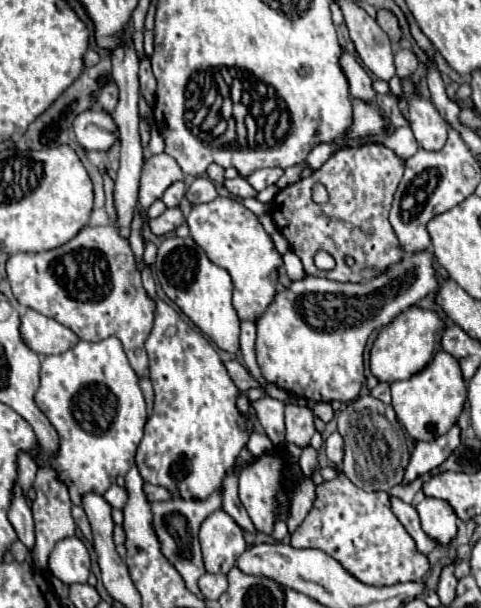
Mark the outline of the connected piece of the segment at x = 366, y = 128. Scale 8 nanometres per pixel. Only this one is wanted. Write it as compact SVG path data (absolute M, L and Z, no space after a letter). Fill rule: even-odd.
M351 99L353 103L353 125L347 131L347 137L357 135L369 135L369 133L385 133L385 119L379 109L375 109L369 103L363 103L359 99Z

